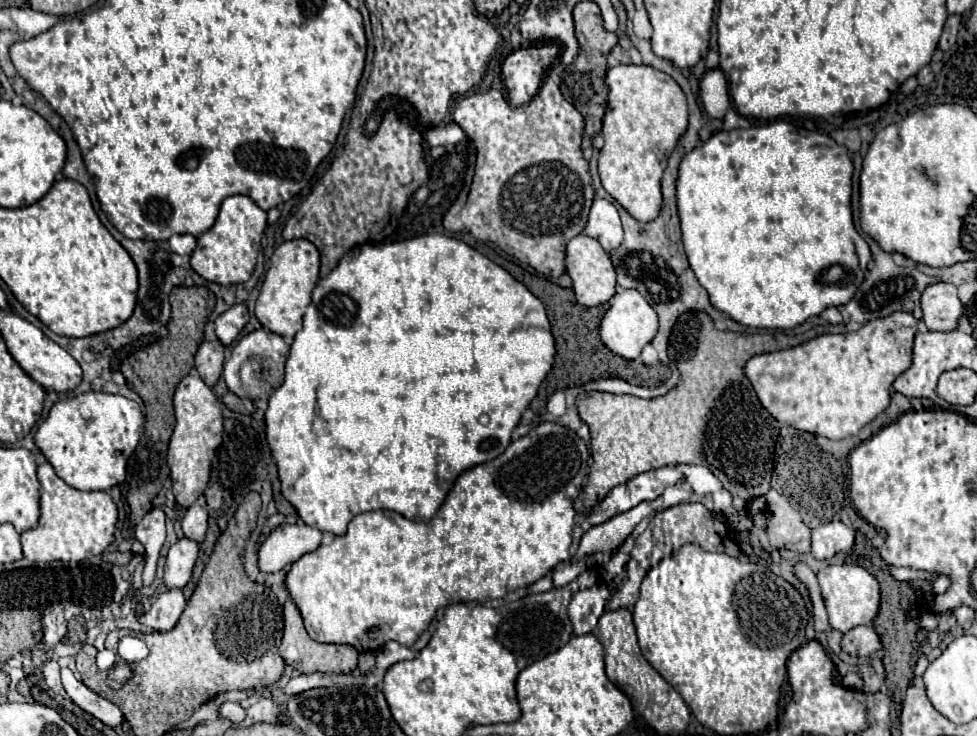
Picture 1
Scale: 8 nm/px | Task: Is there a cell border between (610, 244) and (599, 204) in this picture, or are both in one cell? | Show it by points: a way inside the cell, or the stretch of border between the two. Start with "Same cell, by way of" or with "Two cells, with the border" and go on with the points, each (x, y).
Same cell, by way of (604, 225)

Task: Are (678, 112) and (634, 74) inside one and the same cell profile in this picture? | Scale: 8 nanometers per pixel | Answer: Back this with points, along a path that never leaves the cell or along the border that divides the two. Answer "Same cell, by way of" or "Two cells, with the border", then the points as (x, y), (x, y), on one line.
Same cell, by way of (669, 113), (645, 92)

